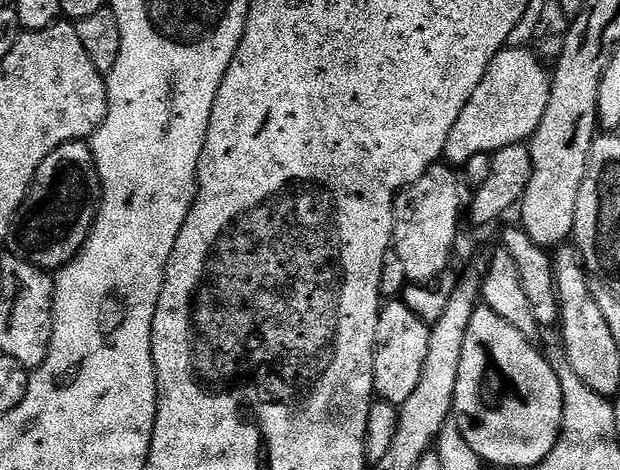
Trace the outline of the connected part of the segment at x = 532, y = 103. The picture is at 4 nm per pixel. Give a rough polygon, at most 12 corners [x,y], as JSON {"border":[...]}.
{"border":[[497,52],[448,134],[445,163],[529,141],[551,69]]}

